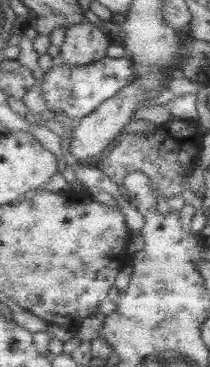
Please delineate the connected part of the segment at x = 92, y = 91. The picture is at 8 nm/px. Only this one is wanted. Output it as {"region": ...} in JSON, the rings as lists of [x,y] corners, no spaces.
{"region":[[[126,54],[122,58],[105,58],[93,64],[81,67],[69,67],[56,62],[52,68],[42,76],[42,95],[50,110],[63,113],[70,118],[83,119],[84,116],[95,112],[106,100],[117,96],[126,86],[137,79],[137,72],[133,68],[133,58]]]}

